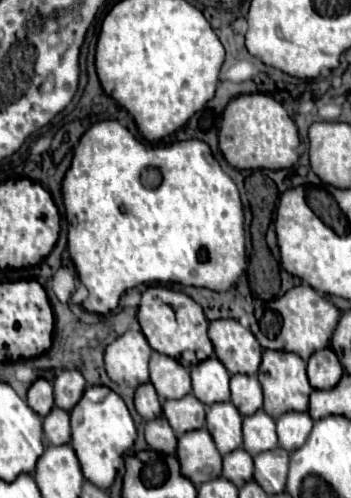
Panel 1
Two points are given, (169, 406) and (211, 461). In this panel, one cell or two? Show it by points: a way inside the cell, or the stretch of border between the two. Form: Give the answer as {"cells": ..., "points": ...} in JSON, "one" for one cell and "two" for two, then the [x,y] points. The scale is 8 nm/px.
{"cells":"two","points":[[177,437],[180,437],[182,434],[185,434],[190,430],[199,430],[206,427]]}

